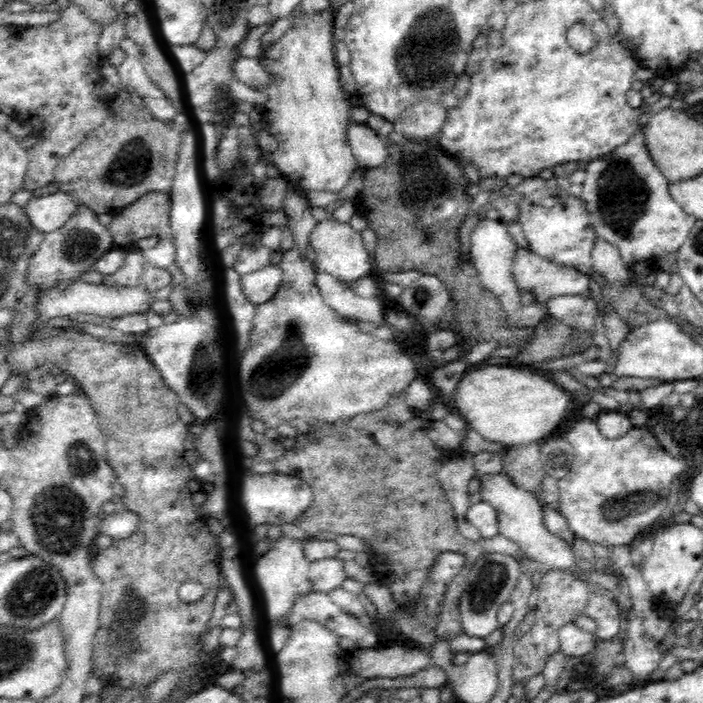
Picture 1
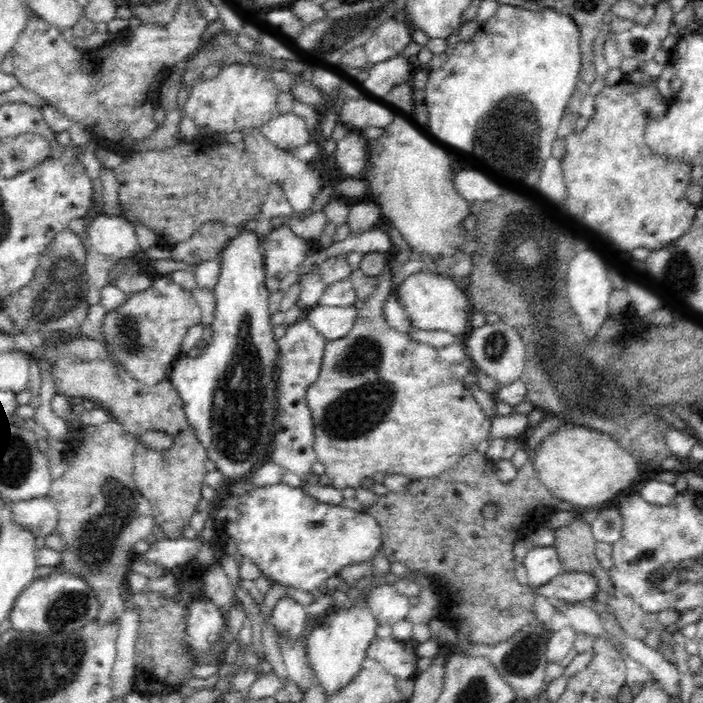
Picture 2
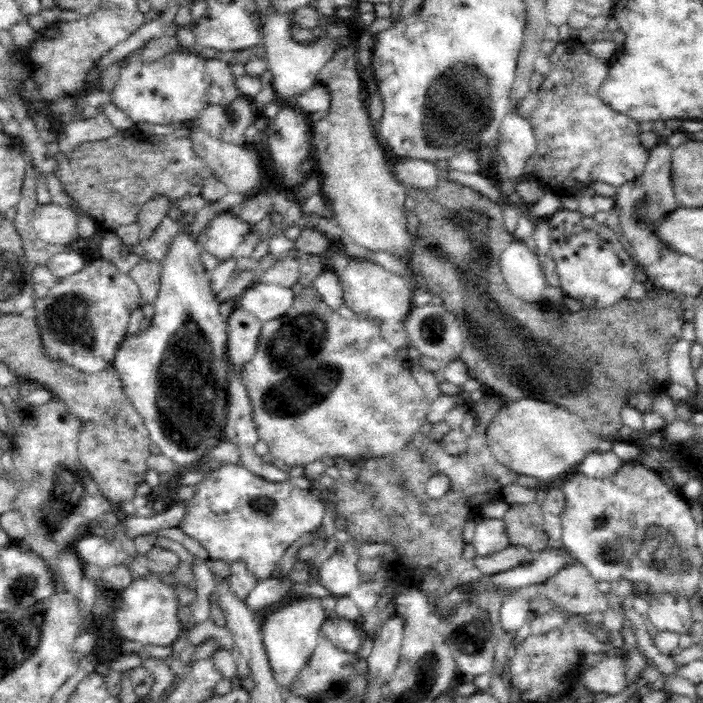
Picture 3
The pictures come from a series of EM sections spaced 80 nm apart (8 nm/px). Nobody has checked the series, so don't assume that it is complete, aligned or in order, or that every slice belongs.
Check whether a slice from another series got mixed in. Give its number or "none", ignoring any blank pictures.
none

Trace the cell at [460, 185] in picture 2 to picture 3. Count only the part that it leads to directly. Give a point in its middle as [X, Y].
[418, 174]

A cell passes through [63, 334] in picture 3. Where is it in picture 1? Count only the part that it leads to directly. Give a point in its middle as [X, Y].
[137, 273]

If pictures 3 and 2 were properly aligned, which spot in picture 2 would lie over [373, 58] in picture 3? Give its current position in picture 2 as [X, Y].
[424, 101]

